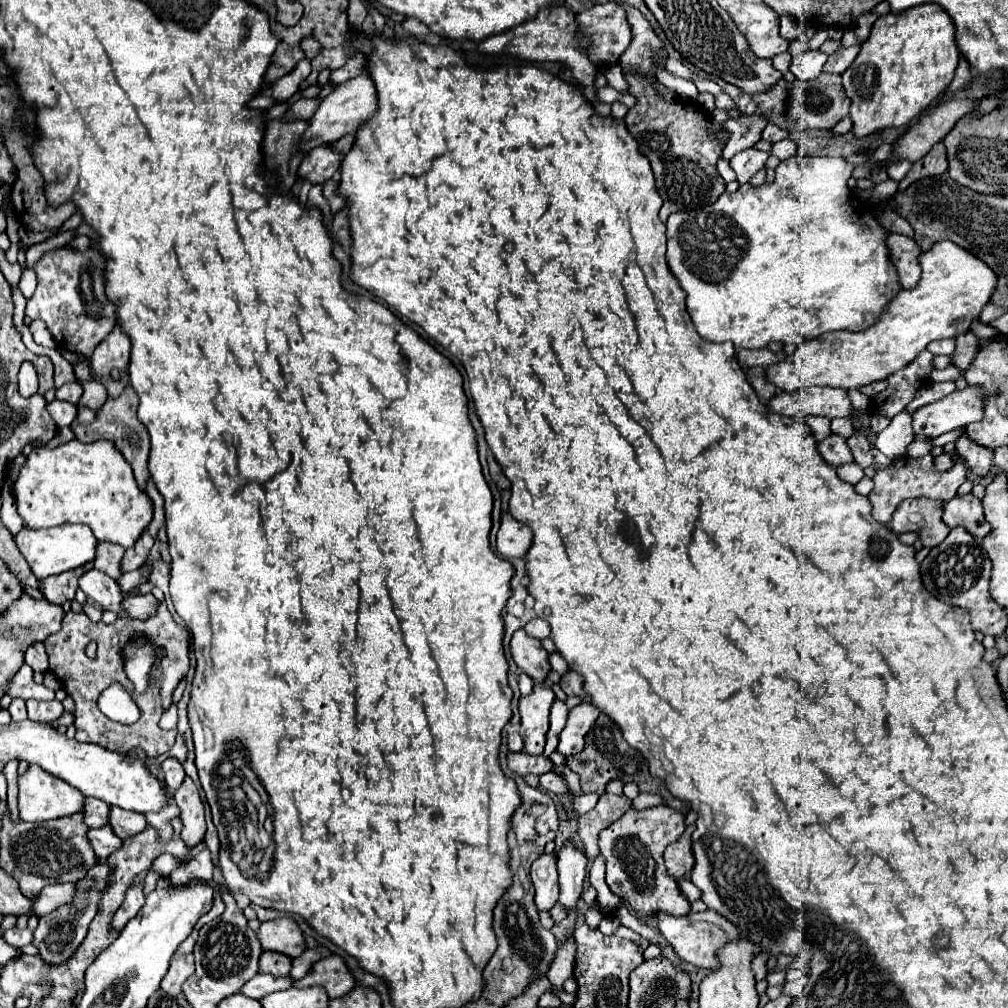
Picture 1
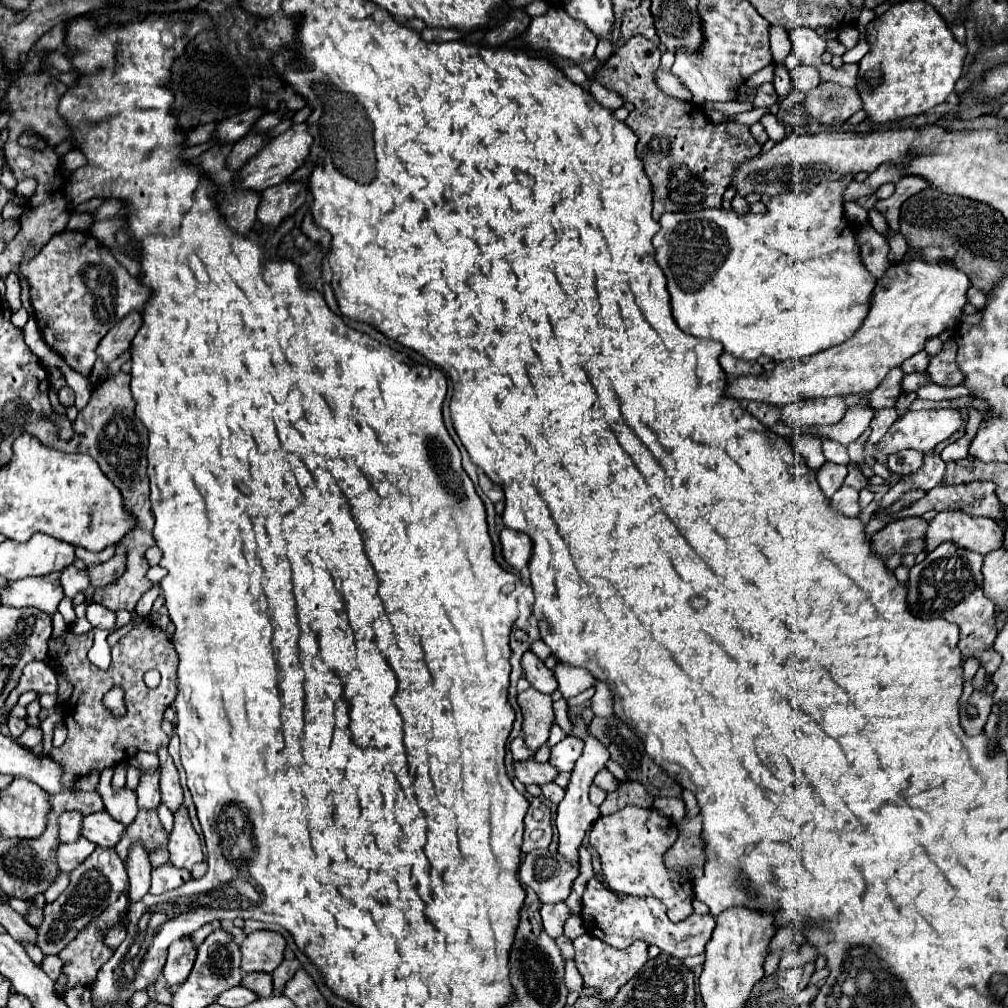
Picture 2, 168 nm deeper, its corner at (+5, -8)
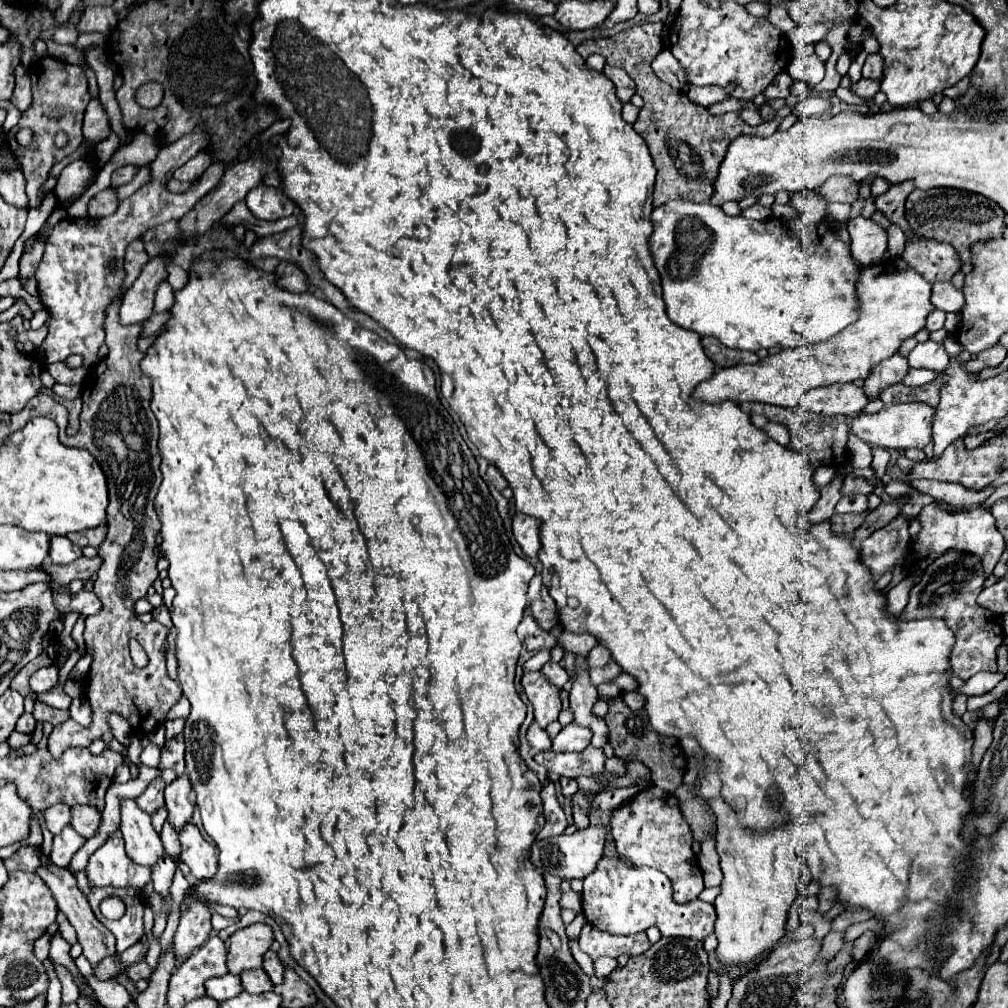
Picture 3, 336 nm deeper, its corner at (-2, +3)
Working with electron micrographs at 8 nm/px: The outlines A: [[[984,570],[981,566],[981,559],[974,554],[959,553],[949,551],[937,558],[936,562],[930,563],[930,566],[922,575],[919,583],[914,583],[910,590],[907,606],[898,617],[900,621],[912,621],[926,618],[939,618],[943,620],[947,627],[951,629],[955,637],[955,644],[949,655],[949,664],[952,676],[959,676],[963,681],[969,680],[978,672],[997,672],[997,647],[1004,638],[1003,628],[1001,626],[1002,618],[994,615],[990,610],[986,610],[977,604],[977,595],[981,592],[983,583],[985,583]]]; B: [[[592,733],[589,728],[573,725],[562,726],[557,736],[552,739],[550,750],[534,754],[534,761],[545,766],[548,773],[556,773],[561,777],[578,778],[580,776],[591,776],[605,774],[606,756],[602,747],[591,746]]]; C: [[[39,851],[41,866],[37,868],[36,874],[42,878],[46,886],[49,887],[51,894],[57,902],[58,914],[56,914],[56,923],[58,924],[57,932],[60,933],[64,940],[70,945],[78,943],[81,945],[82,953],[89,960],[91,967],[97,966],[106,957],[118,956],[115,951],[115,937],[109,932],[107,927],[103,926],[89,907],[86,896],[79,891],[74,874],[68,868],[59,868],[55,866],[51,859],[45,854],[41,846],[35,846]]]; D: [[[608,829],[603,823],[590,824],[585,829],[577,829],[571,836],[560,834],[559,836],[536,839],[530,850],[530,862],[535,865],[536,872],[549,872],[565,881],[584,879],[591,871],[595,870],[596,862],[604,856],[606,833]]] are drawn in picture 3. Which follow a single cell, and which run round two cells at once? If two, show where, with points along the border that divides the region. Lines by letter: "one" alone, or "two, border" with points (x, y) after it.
A: one
B: two, border (589, 745), (580, 751), (557, 752), (553, 749), (550, 750)
C: two, border (58, 910), (74, 929), (77, 942)
D: one

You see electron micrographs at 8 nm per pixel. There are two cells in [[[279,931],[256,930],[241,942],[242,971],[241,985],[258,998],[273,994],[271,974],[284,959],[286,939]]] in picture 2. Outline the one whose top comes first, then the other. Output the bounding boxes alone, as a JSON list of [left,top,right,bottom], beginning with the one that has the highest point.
[[241,930,286,974],[241,972,273,998]]

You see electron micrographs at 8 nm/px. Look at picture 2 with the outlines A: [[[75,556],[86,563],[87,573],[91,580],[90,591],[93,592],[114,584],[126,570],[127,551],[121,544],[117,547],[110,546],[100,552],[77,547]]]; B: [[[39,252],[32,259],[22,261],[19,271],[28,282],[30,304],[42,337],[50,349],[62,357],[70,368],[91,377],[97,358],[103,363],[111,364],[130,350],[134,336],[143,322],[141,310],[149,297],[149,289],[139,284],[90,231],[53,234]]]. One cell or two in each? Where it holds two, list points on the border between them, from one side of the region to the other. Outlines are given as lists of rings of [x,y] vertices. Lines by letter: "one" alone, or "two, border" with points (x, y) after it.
A: two, border (116, 547), (115, 554), (108, 560), (91, 565), (88, 568)
B: two, border (140, 310), (130, 310), (103, 335), (95, 348), (94, 352), (97, 357)

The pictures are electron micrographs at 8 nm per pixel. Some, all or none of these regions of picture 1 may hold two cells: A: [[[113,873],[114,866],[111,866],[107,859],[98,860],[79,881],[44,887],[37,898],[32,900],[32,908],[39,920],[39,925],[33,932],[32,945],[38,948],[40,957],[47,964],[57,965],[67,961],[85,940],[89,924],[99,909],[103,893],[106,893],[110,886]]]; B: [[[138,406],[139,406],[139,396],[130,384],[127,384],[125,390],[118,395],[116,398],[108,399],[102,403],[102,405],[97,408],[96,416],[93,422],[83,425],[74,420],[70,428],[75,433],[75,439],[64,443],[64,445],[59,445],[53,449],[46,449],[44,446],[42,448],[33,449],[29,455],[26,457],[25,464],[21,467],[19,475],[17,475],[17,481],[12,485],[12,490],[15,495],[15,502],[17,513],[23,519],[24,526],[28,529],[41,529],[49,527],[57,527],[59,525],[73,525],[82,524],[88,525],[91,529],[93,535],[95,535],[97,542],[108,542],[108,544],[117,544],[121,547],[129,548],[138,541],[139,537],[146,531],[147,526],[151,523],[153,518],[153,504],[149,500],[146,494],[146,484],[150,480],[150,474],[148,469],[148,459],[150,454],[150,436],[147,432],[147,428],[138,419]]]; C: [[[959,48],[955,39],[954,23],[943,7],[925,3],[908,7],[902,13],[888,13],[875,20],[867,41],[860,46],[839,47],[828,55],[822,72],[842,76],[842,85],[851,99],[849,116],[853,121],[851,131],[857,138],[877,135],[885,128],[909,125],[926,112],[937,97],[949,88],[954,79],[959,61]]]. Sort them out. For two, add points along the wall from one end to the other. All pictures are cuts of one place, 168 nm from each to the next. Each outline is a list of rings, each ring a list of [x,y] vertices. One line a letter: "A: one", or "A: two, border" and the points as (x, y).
A: two, border (76, 882), (74, 895), (69, 901), (38, 916)
B: two, border (75, 439), (82, 442), (108, 440), (130, 466), (135, 483), (145, 493)
C: two, border (860, 46), (852, 63), (842, 75)

